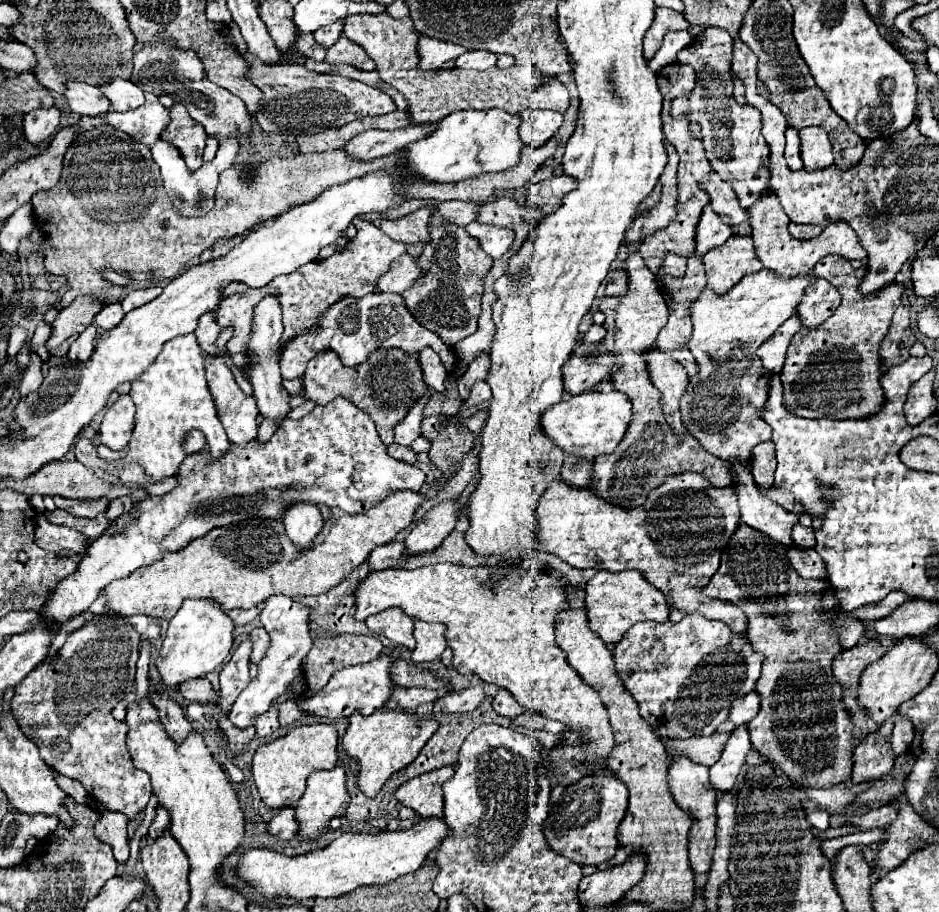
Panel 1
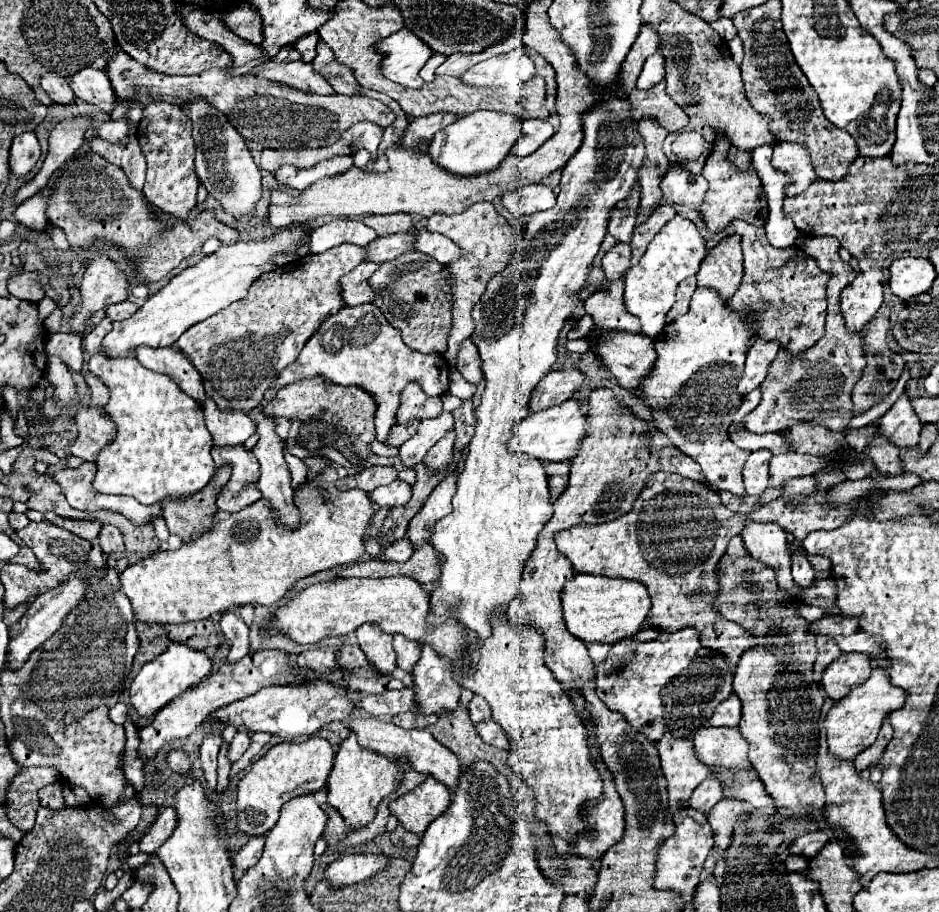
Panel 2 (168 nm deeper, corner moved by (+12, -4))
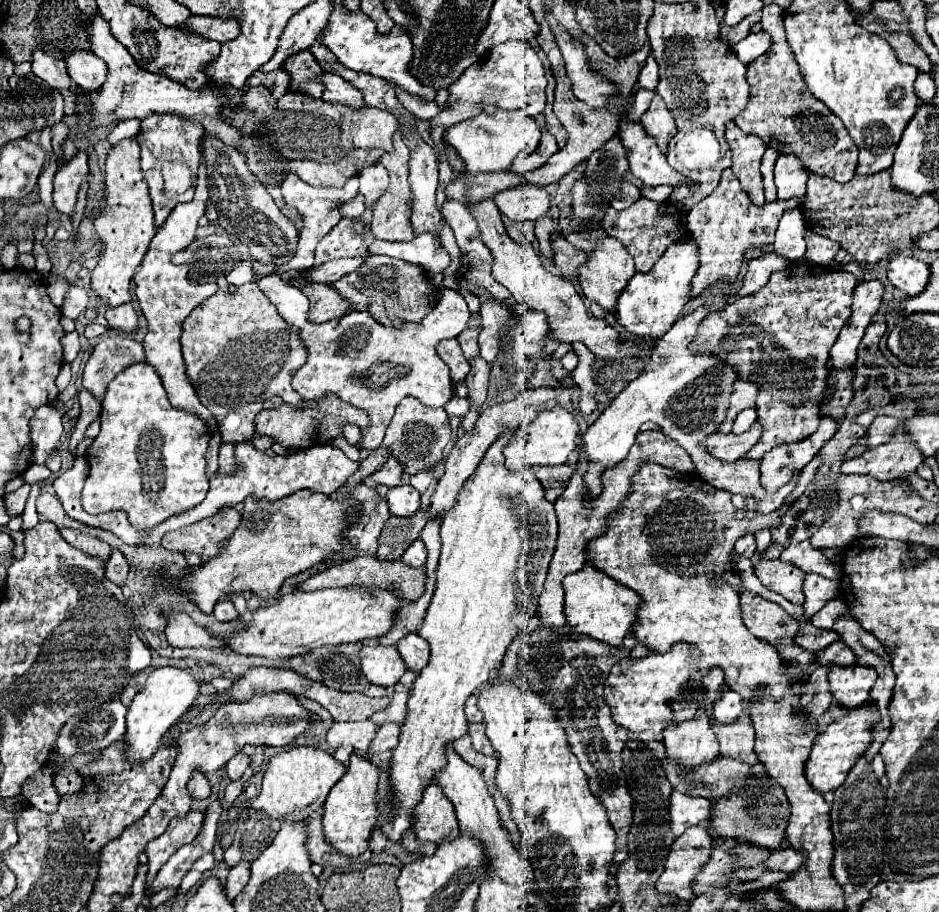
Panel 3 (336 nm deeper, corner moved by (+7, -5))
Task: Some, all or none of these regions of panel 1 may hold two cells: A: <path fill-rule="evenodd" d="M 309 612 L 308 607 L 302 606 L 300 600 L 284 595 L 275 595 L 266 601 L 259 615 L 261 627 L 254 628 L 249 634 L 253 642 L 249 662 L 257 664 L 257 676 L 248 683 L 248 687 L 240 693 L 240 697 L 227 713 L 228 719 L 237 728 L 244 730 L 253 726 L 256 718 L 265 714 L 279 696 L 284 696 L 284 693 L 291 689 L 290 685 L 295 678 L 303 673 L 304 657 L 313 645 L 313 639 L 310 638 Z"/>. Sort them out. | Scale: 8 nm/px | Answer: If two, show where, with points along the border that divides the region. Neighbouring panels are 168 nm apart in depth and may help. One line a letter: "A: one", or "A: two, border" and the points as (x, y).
A: two, border (261, 627), (265, 629), (270, 642), (258, 664)

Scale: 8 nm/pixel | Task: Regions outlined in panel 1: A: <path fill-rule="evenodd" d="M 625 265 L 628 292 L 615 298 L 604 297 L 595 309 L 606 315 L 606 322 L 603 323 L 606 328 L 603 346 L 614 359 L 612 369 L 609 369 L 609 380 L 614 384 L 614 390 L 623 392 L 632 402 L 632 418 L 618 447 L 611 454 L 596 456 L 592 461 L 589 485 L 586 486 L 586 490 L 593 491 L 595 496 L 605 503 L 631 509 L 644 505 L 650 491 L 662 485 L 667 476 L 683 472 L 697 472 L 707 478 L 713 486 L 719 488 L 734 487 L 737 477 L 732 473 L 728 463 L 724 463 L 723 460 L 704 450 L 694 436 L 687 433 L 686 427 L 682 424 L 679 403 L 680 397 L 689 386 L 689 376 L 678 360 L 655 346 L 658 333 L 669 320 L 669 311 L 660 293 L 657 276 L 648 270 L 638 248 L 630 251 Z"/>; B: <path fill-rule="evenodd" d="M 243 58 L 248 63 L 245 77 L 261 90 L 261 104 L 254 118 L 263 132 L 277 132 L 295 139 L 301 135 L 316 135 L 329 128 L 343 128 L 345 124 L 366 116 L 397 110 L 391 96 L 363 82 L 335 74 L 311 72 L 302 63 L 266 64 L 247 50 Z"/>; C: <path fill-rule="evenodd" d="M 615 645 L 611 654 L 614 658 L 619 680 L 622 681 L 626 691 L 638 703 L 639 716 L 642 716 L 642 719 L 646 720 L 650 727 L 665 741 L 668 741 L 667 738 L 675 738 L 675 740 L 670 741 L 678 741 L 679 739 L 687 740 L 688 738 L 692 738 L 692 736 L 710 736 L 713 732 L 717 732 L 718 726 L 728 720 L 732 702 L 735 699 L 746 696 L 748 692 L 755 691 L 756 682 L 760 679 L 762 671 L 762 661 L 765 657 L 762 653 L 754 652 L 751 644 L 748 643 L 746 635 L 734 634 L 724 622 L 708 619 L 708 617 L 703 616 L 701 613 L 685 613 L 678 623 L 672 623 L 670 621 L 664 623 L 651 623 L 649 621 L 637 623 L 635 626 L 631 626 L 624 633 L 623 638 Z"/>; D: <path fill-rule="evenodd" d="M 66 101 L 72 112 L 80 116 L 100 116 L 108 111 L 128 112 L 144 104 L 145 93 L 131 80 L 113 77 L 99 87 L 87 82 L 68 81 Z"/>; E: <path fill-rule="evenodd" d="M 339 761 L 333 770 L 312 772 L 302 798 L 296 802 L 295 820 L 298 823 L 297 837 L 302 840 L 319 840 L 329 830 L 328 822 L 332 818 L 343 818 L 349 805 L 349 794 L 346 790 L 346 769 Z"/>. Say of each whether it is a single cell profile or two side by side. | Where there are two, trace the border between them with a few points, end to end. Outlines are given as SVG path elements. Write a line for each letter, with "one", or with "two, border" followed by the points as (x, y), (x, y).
A: two, border (654, 345), (644, 356), (645, 368), (659, 392), (665, 421), (675, 433), (686, 433)
B: one
C: one
D: two, border (99, 87), (101, 93), (108, 100), (111, 110)
E: one

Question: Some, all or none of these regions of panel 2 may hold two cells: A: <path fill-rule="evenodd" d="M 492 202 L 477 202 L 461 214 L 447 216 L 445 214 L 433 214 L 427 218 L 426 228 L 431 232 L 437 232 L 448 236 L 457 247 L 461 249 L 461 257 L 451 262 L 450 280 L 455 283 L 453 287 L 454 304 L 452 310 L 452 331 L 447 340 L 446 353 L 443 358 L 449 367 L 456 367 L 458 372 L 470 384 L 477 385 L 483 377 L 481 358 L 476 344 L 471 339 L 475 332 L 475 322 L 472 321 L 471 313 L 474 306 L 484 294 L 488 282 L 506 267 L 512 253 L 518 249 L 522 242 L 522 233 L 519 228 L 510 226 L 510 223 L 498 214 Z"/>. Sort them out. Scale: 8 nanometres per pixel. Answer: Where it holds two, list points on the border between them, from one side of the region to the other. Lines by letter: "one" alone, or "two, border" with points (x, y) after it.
A: two, border (470, 339), (467, 338), (460, 345), (457, 351), (455, 366)

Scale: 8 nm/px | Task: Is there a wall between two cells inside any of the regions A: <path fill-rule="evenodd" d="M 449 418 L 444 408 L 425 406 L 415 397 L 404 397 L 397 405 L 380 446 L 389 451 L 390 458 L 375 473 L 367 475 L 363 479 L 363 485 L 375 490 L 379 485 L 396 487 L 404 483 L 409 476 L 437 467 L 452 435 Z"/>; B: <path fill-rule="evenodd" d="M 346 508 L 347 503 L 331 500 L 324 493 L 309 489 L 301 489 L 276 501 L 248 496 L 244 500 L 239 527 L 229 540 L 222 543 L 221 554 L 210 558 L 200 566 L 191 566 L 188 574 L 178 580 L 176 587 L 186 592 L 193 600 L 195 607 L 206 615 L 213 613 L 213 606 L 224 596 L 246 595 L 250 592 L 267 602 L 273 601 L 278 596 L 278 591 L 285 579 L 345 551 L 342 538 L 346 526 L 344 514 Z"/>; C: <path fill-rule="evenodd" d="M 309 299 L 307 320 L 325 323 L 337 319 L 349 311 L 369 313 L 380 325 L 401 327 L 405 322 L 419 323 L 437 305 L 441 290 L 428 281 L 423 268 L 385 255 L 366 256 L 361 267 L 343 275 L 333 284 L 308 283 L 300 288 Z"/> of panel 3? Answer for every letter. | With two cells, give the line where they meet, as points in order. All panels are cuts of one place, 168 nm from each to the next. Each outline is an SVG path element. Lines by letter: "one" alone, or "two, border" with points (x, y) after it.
A: two, border (390, 458), (393, 457), (402, 466), (402, 474), (405, 479)
B: one
C: two, border (331, 285), (349, 303), (352, 309)

